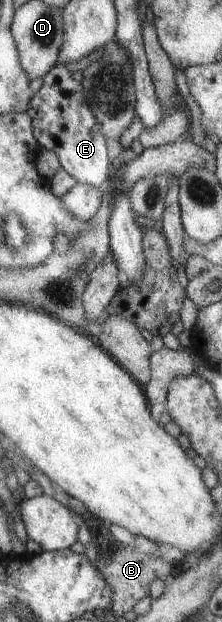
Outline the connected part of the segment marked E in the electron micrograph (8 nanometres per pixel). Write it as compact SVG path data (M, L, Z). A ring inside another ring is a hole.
M54 66L48 74L42 77L40 90L33 94L28 106L28 113L33 116L34 135L44 148L55 151L61 161L61 166L78 182L88 183L93 186L103 187L111 175L111 159L106 152L105 135L101 130L99 121L86 103L85 93L81 81L77 81L66 66Z

